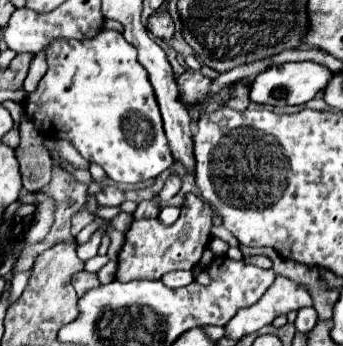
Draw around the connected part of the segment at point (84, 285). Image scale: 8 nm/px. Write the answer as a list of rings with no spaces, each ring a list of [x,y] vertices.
[[[84,270],[84,272],[78,272],[78,274],[72,278],[72,284],[74,284],[78,296],[84,296],[88,290],[98,288],[98,286],[100,286],[100,280],[98,280],[96,274],[90,274],[90,272]]]

